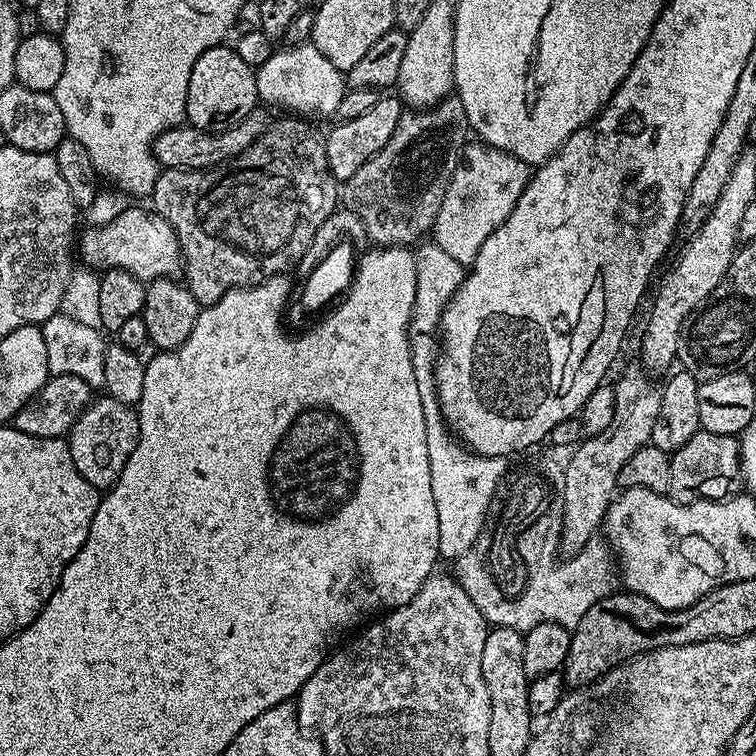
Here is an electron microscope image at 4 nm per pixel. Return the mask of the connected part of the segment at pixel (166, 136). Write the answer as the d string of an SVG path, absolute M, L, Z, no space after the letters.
M257 106L254 110L250 110L250 114L246 114L246 118L242 118L242 122L221 132L207 132L191 126L171 128L155 140L151 153L156 157L156 163L160 165L161 169L217 168L220 164L227 164L238 154L250 150L250 146L254 142L258 142L258 138L270 123L267 111L269 112L267 107Z

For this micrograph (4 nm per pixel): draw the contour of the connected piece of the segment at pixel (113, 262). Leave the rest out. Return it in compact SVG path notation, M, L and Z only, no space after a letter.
M129 206L113 221L83 233L80 243L85 263L98 270L124 269L145 282L175 277L183 263L176 231L154 210L146 210Z

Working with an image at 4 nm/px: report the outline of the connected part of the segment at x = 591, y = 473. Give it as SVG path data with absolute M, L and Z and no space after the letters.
M643 367L628 368L620 376L620 381L615 381L616 401L614 402L614 418L610 418L610 426L602 430L602 434L587 437L583 442L576 445L572 456L562 468L562 491L560 497L565 502L565 514L562 518L559 551L564 554L575 554L581 551L592 539L592 531L603 525L604 518L608 513L608 506L614 499L614 493L618 488L618 474L622 466L630 459L634 450L649 443L654 430L654 418L658 418L658 406L660 394L657 385L652 385L649 373Z

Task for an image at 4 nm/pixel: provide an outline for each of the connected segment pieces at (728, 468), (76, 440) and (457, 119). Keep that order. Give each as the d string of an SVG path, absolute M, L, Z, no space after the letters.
M698 431L686 446L671 453L670 486L667 495L677 504L696 500L726 500L741 491L740 442L736 436Z
M107 394L93 399L88 409L74 422L72 431L68 433L68 449L70 458L74 458L74 466L78 466L78 474L90 482L97 490L110 490L122 474L130 454L134 454L134 446L140 437L140 418L135 407L118 402Z
M455 94L433 108L401 111L390 142L386 142L354 178L343 181L343 199L344 196L348 199L347 207L358 217L362 232L373 240L373 245L381 248L412 246L431 233L446 186L466 143L467 122L466 110L462 110L460 97Z

